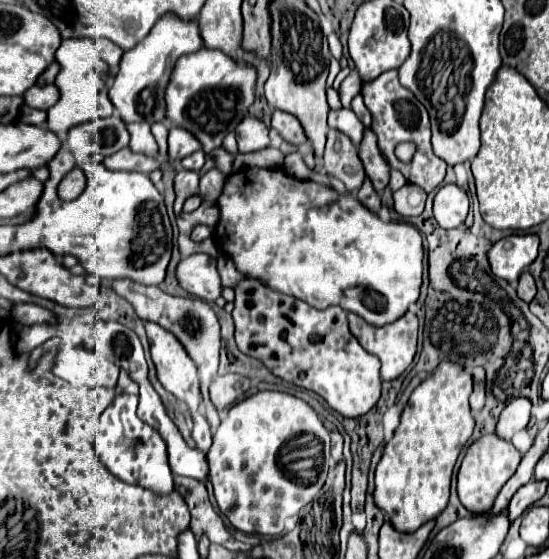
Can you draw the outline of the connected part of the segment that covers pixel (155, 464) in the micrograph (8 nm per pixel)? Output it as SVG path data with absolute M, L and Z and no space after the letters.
M122 393L114 399L114 403L102 413L100 427L96 433L96 455L108 467L112 475L130 485L140 485L144 489L152 489L156 495L168 495L174 489L172 473L166 457L166 443L158 435L156 429L146 425L136 415L138 397Z

